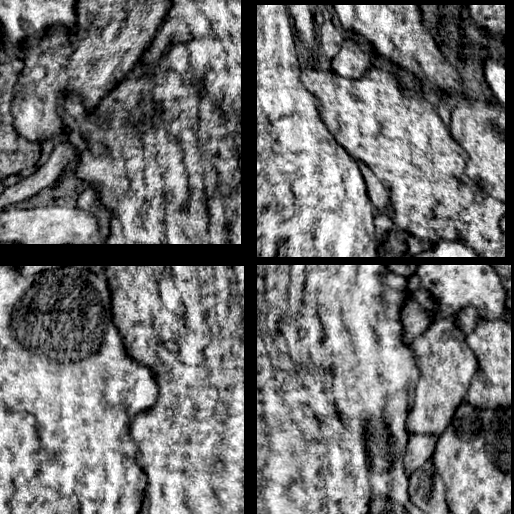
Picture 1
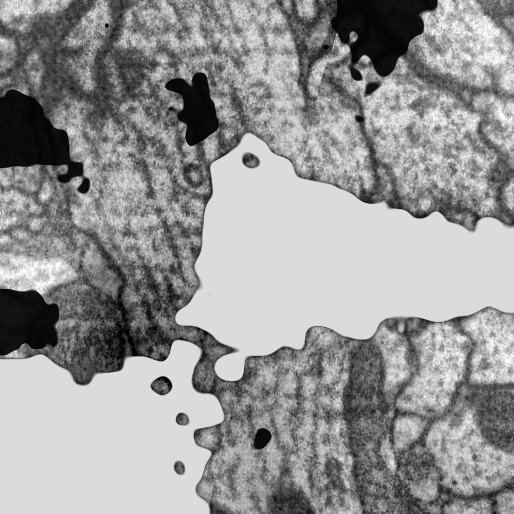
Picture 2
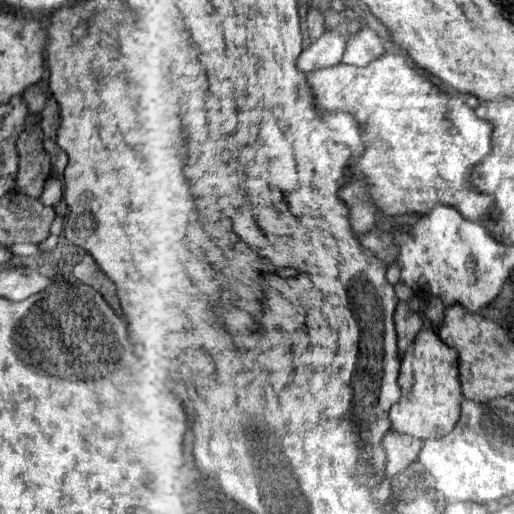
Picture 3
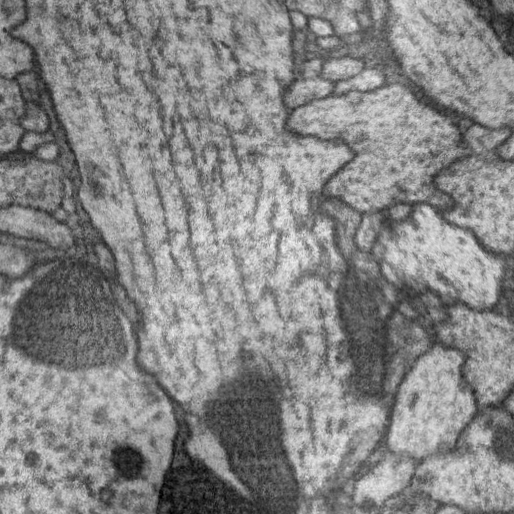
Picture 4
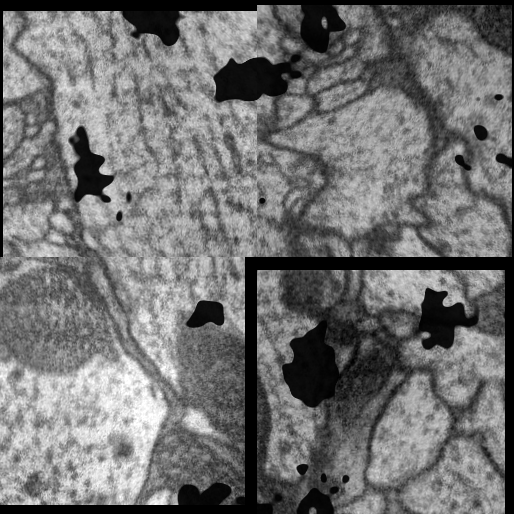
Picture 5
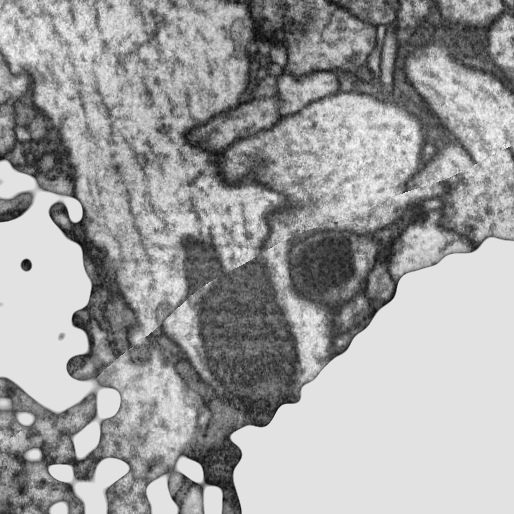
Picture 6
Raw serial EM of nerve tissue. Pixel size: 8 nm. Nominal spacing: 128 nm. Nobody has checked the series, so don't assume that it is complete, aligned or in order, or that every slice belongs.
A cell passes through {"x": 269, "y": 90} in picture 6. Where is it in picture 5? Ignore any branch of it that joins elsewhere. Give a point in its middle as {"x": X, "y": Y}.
{"x": 296, "y": 86}

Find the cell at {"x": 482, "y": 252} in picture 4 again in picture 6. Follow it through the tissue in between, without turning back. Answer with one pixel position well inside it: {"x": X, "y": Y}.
{"x": 427, "y": 257}

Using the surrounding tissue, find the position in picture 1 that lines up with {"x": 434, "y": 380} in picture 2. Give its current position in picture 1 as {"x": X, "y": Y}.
{"x": 434, "y": 405}

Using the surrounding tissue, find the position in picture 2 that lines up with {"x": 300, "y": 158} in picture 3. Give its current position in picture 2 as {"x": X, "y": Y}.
{"x": 316, "y": 157}

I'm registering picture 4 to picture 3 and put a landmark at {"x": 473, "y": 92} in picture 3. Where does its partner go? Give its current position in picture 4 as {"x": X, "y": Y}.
{"x": 468, "y": 114}

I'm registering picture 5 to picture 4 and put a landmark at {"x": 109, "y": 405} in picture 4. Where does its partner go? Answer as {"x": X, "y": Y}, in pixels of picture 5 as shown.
{"x": 103, "y": 401}

